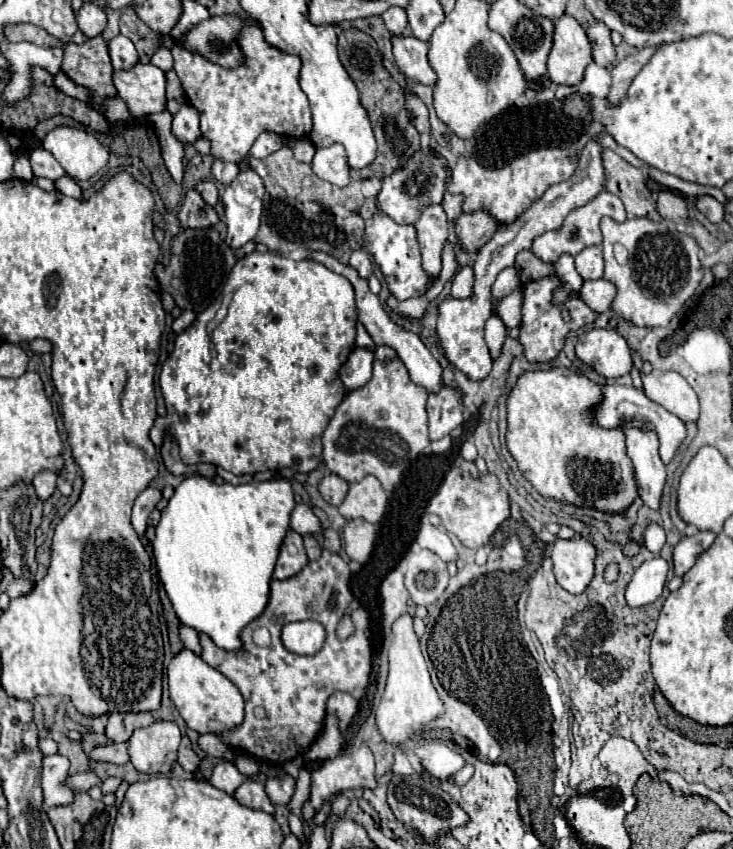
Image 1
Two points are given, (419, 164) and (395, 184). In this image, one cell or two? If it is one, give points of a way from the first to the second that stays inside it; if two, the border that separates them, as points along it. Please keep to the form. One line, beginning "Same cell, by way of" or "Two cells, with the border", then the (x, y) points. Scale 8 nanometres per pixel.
Same cell, by way of (405, 174)

